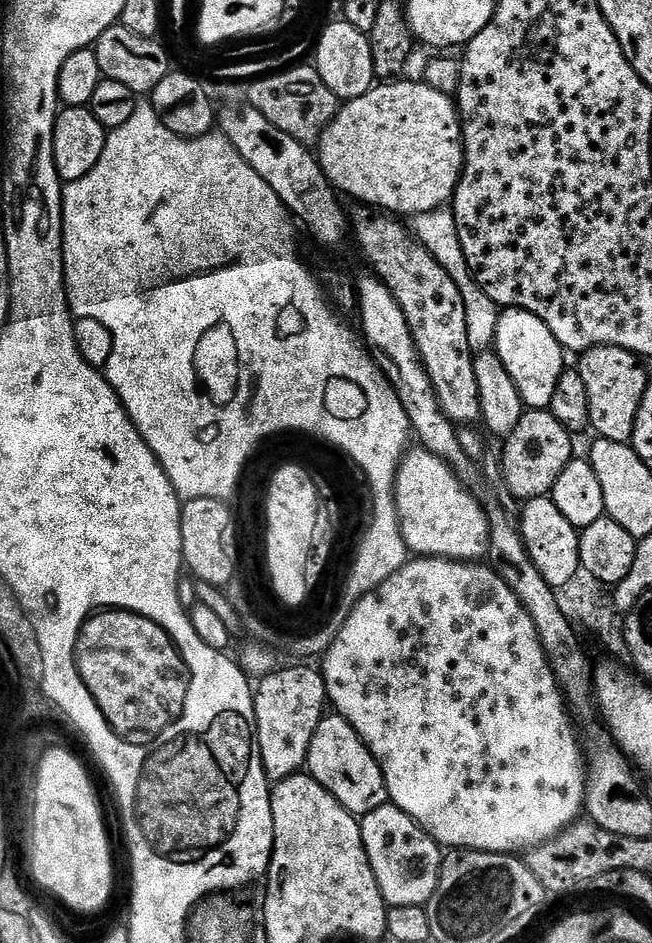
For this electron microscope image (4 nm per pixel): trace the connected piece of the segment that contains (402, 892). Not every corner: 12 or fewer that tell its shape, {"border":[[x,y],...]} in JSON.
{"border":[[391,802],[360,829],[384,901],[427,905],[445,853]]}

